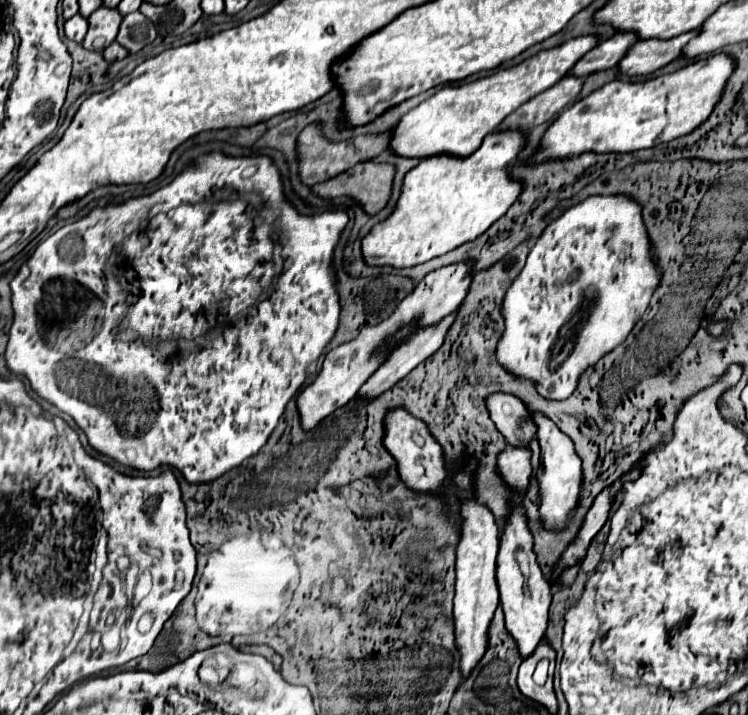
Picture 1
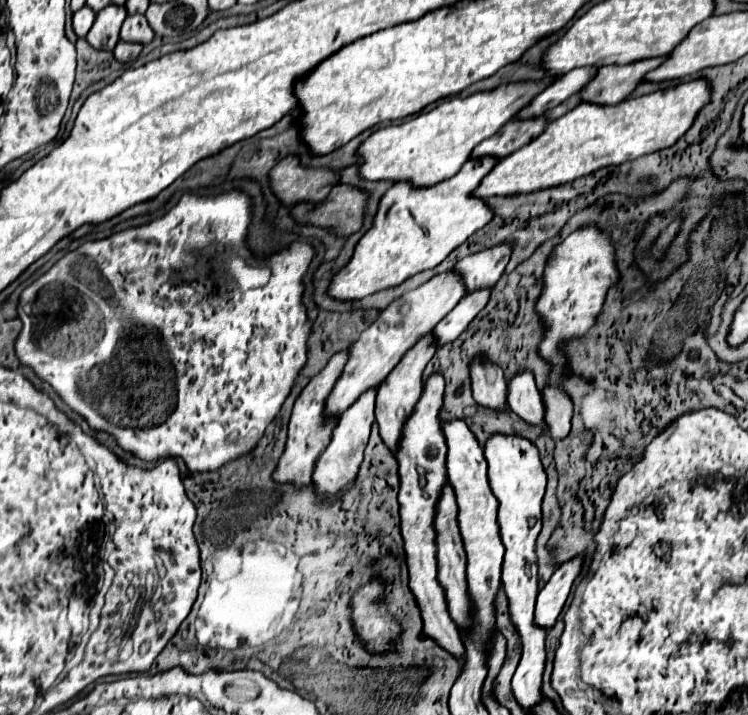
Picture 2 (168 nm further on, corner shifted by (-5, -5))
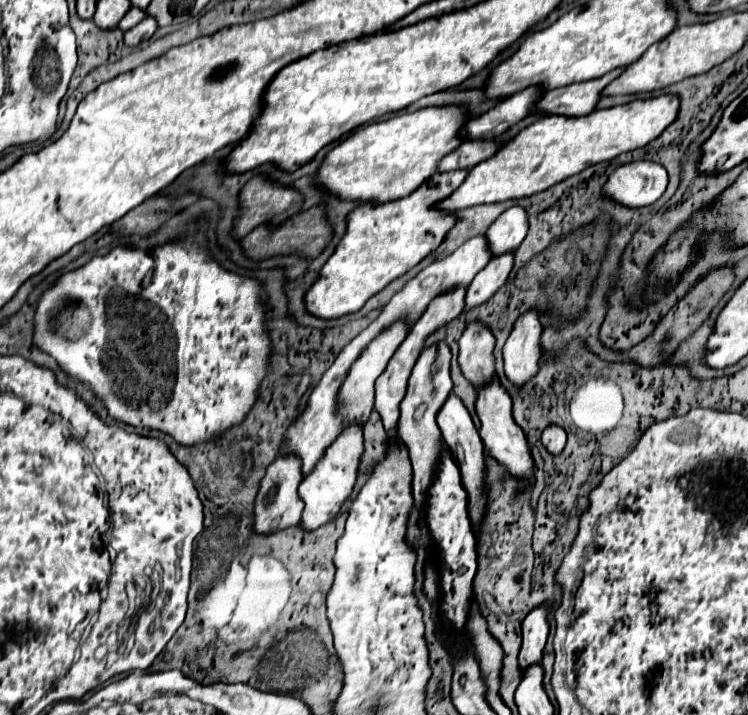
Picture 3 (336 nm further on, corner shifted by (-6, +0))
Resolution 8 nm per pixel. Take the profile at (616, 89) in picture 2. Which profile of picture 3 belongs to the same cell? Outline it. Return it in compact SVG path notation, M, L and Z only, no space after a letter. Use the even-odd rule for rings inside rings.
M614 69L612 73L606 73L600 79L592 79L592 81L580 81L580 83L572 83L560 89L552 89L548 93L544 93L544 99L540 99L538 103L538 111L540 113L548 113L548 115L568 115L568 117L578 117L578 115L588 115L596 109L604 87L614 81L622 69Z

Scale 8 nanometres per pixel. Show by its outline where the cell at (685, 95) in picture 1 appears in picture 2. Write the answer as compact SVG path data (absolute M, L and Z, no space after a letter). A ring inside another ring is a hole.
M691 80L641 98L623 100L615 106L579 104L565 116L549 122L547 130L543 130L535 142L501 158L477 190L473 190L473 196L487 200L491 196L529 194L673 146L691 128L697 112L709 102L709 94L711 88L707 82Z

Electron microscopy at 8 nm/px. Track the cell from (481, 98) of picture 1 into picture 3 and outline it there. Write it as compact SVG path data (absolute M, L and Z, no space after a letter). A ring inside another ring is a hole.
M466 105L424 107L414 113L398 115L388 121L366 125L354 131L346 141L336 145L324 159L316 173L316 183L326 191L350 201L386 203L408 197L430 175L436 173L438 163L460 147L466 139L468 123Z

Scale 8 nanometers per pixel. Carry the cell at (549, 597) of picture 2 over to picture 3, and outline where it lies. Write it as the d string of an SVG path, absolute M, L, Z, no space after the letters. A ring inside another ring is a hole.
M542 603L538 607L534 607L526 619L522 621L522 651L520 651L520 667L526 669L532 663L540 663L542 661L542 651L548 639L548 631L550 631L550 621L548 615L552 611L552 603Z

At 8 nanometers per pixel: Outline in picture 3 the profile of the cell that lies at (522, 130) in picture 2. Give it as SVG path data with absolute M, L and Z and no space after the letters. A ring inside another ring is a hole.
M474 139L474 141L464 141L456 153L450 153L440 161L440 171L454 171L454 169L472 169L480 161L492 157L498 149L502 147L500 141L496 139Z

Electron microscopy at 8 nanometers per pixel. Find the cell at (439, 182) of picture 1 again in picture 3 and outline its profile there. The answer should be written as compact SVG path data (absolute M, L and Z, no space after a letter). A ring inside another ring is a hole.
M448 171L448 173L434 173L416 193L388 201L388 203L364 203L356 207L348 215L348 229L342 237L340 245L336 247L334 255L326 261L326 265L320 271L318 281L310 287L306 293L306 309L322 319L336 319L348 313L356 313L372 295L382 291L390 281L398 279L406 271L410 271L414 265L418 265L424 257L428 257L448 235L448 231L456 225L456 217L452 213L446 213L442 209L436 209L436 203L444 201L454 193L462 181L468 177L468 171Z

